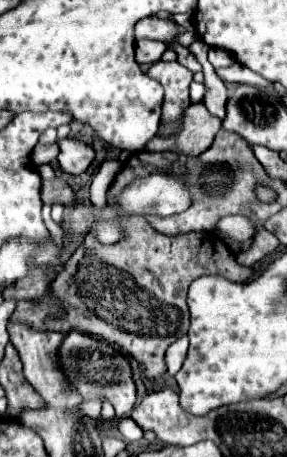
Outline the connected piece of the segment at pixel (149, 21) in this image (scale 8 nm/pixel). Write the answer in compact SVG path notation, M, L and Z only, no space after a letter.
M150 16L136 24L136 38L150 38L162 42L162 38L178 38L178 34L178 24L172 18L160 20L156 16Z

